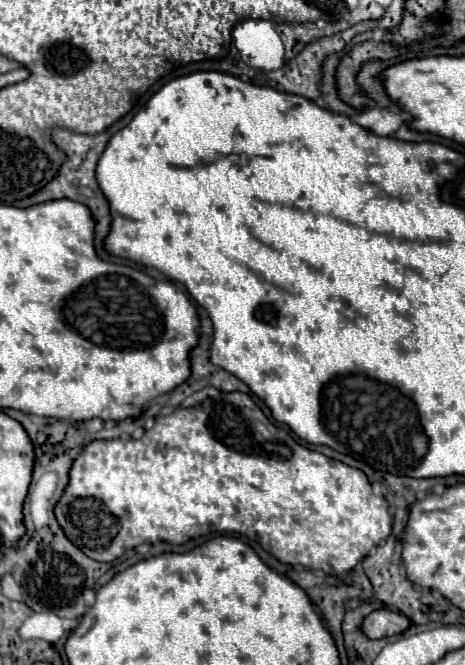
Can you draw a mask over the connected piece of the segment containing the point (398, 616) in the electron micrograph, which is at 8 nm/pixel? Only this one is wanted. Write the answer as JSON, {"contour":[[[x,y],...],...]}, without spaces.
{"contour":[[[379,608],[363,620],[361,630],[369,638],[385,638],[385,636],[403,634],[409,628],[409,624],[411,624],[409,618],[403,616],[401,612],[395,612],[389,608]]]}

